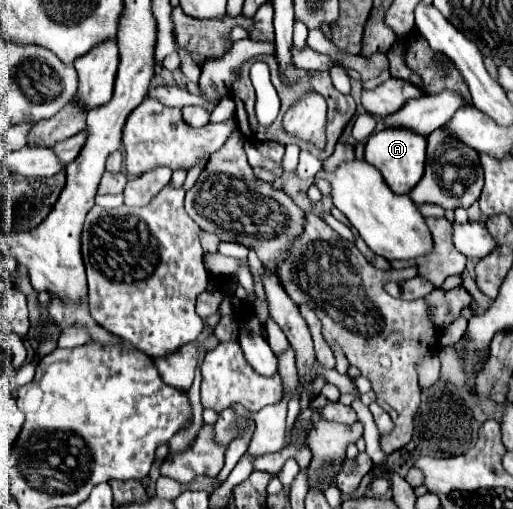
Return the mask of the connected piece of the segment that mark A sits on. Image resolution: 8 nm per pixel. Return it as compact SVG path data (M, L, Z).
M386 127L382 131L376 131L366 141L366 161L376 165L388 183L388 187L396 195L410 193L416 183L424 175L424 163L426 163L426 137L418 135L404 127Z

